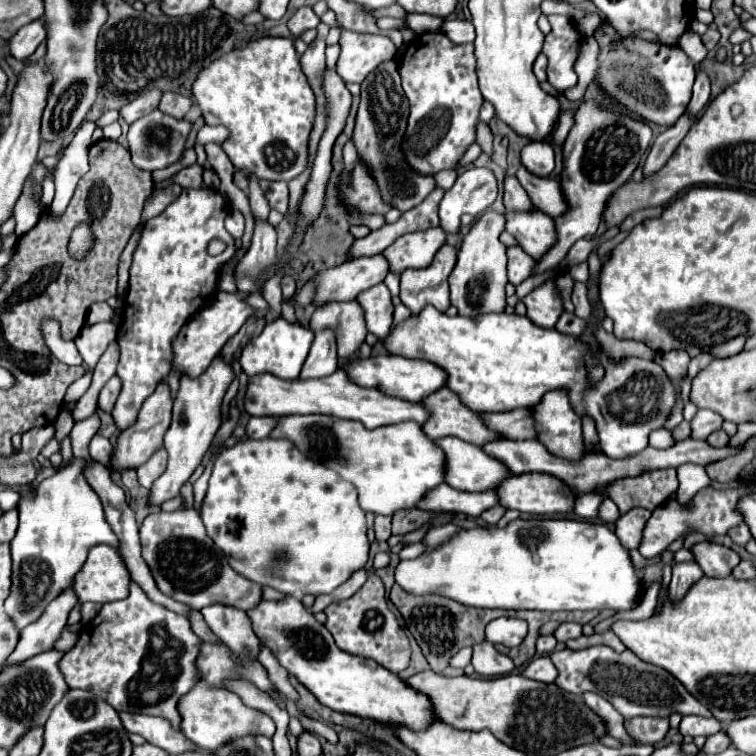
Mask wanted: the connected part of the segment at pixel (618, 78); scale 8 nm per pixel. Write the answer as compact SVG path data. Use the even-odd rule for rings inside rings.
M623 40L611 42L611 48L601 56L601 68L597 82L603 90L627 106L633 114L659 126L671 126L685 112L691 100L691 88L695 82L695 64L683 50L671 50L669 46L647 40Z

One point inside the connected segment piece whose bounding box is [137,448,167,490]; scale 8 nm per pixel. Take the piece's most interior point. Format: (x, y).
(155, 466)

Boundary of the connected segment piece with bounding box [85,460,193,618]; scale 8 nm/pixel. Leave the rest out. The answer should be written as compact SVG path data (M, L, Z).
M89 460L85 476L87 476L87 482L89 482L91 488L97 492L97 496L99 496L99 500L101 500L101 504L103 504L103 512L105 512L107 524L111 526L111 530L115 532L115 536L119 538L119 552L121 552L121 556L123 556L123 560L125 560L125 564L127 564L127 568L129 568L133 580L143 588L143 592L149 596L149 600L153 600L153 602L157 602L157 604L163 604L167 610L177 612L177 614L189 618L189 614L193 612L193 608L187 608L187 604L179 604L179 602L171 600L169 596L165 596L163 592L159 592L159 588L157 588L157 584L155 584L155 580L153 580L153 576L151 576L151 570L147 568L145 560L141 558L139 526L137 526L137 522L135 522L135 512L129 508L129 504L127 504L127 500L125 500L125 492L111 480L107 468L101 466L101 464L97 464L97 462L93 462L93 460Z

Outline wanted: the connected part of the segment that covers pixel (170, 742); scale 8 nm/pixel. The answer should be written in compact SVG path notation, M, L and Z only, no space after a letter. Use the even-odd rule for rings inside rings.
M121 712L121 722L131 734L143 736L149 744L163 748L167 754L183 754L189 750L197 750L191 740L187 740L179 730L171 728L167 720L159 716L145 716L145 714L129 714Z

